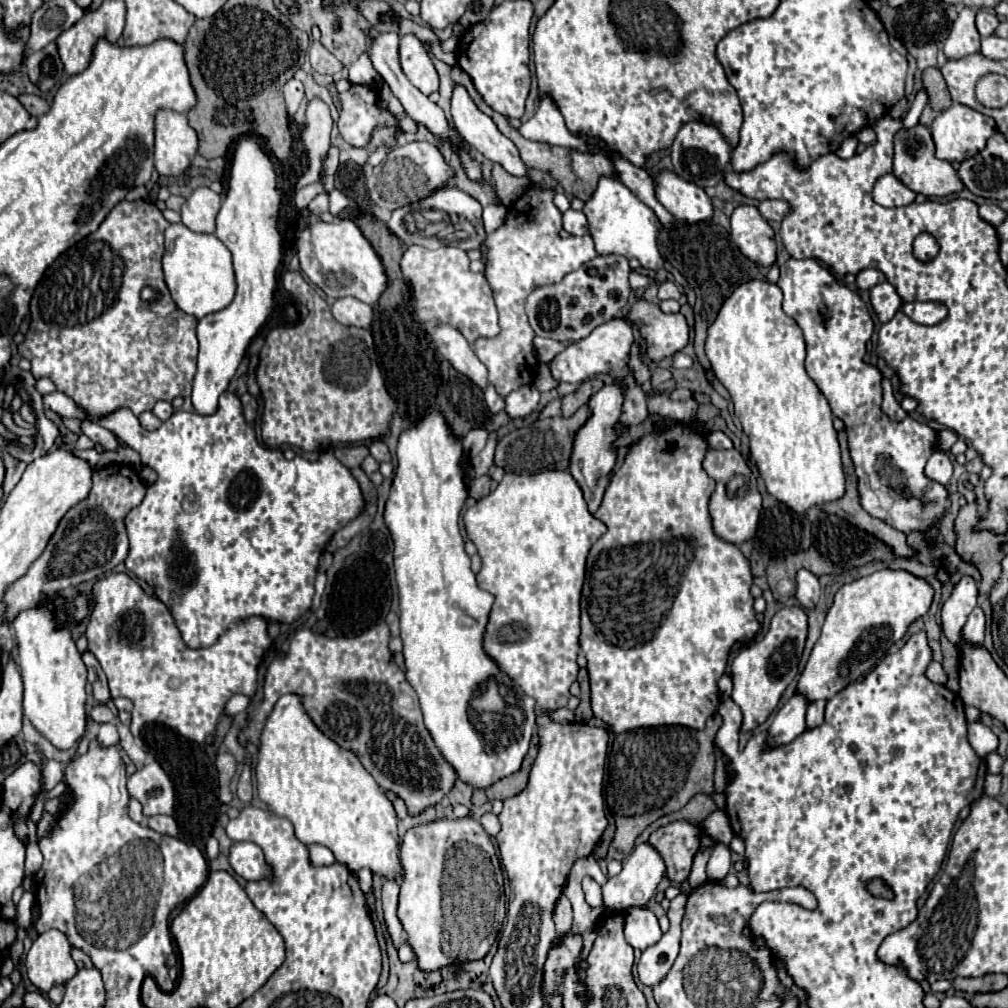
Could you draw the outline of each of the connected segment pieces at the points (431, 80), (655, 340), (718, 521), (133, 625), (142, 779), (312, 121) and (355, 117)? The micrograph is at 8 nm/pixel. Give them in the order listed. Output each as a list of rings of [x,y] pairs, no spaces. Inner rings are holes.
[[[415,35],[401,37],[401,67],[407,79],[423,93],[431,95],[439,91],[439,75],[437,69],[423,47],[423,43]]]
[[[641,297],[631,305],[625,319],[639,327],[641,339],[645,341],[645,357],[655,363],[659,363],[663,359],[671,359],[675,353],[679,353],[689,343],[689,325],[681,313],[663,313],[659,309],[659,305],[649,303]]]
[[[711,449],[703,461],[703,467],[709,473],[709,477],[717,481],[717,489],[711,495],[711,503],[709,503],[713,529],[721,539],[741,545],[743,541],[751,539],[757,531],[757,521],[761,513],[761,495],[757,491],[757,481],[737,449],[731,449],[731,451]]]
[[[111,573],[103,579],[99,579],[93,587],[93,595],[97,599],[97,605],[91,611],[89,623],[87,623],[87,641],[89,651],[97,657],[101,663],[107,679],[111,697],[127,697],[133,701],[133,721],[131,721],[131,733],[137,737],[141,729],[149,723],[163,723],[181,737],[203,743],[209,733],[215,731],[215,725],[223,713],[225,703],[231,695],[243,693],[247,697],[253,697],[257,691],[257,667],[271,647],[271,637],[265,629],[265,619],[253,617],[245,623],[239,623],[237,627],[231,627],[225,631],[215,645],[193,651],[181,643],[181,633],[177,631],[173,617],[169,615],[169,609],[157,599],[147,595],[129,575],[125,573]]]
[[[157,761],[135,771],[127,781],[127,789],[131,797],[135,797],[143,805],[145,817],[173,813],[175,803],[173,783]]]
[[[311,99],[311,101],[307,103],[303,133],[301,133],[303,145],[305,145],[307,155],[309,155],[309,171],[299,179],[297,189],[319,179],[321,157],[323,157],[323,155],[329,151],[329,147],[331,147],[331,143],[329,143],[331,127],[333,127],[333,119],[331,119],[329,105],[327,105],[325,101],[321,101],[321,99]]]
[[[353,85],[347,93],[341,93],[341,117],[339,131],[343,139],[353,147],[365,147],[377,125],[395,123],[395,117],[377,107],[377,93],[367,85]]]

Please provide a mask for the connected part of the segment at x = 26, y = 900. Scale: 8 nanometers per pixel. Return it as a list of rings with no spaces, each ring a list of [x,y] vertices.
[[[25,891],[19,905],[17,905],[17,917],[15,923],[18,927],[28,928],[31,925],[31,907],[33,907],[33,893]]]

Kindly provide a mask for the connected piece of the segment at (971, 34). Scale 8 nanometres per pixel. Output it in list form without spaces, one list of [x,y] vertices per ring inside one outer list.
[[[965,7],[951,27],[951,33],[943,45],[943,53],[951,61],[979,53],[979,39],[981,37],[975,27],[975,11]]]

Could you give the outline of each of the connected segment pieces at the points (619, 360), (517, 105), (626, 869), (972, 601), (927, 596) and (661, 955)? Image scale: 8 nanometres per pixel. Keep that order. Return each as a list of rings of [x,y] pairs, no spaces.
[[[611,319],[603,323],[601,327],[595,327],[585,339],[569,345],[561,355],[557,355],[551,363],[551,373],[561,383],[583,383],[587,379],[593,379],[597,375],[611,375],[625,393],[625,417],[621,417],[623,427],[639,425],[647,419],[647,405],[645,405],[645,393],[641,387],[637,387],[633,375],[629,373],[629,351],[633,345],[633,329],[625,319]]]
[[[503,1],[493,7],[487,19],[469,27],[457,49],[459,67],[471,77],[483,101],[505,117],[521,119],[529,93],[529,25],[533,19],[531,1]]]
[[[647,843],[635,847],[631,851],[631,855],[625,859],[621,873],[615,877],[609,877],[607,883],[601,887],[603,889],[603,907],[617,909],[617,911],[625,911],[629,907],[643,907],[655,893],[655,887],[661,883],[663,875],[665,875],[665,863],[657,855],[657,851],[653,851],[653,847],[649,847]]]
[[[963,577],[941,609],[943,623],[941,631],[951,643],[959,641],[961,627],[965,625],[965,619],[969,617],[975,605],[977,605],[977,583],[971,577]]]
[[[883,569],[841,587],[827,611],[821,635],[797,681],[795,693],[803,695],[807,703],[835,697],[849,683],[867,675],[887,655],[889,647],[907,633],[909,625],[929,611],[931,601],[931,585],[907,571]]]
[[[681,893],[671,901],[671,907],[667,911],[671,929],[659,939],[657,945],[647,947],[639,959],[637,973],[643,985],[657,985],[671,969],[677,953],[679,953],[679,939],[681,939],[681,917],[683,917],[683,907],[685,907],[687,895]]]

